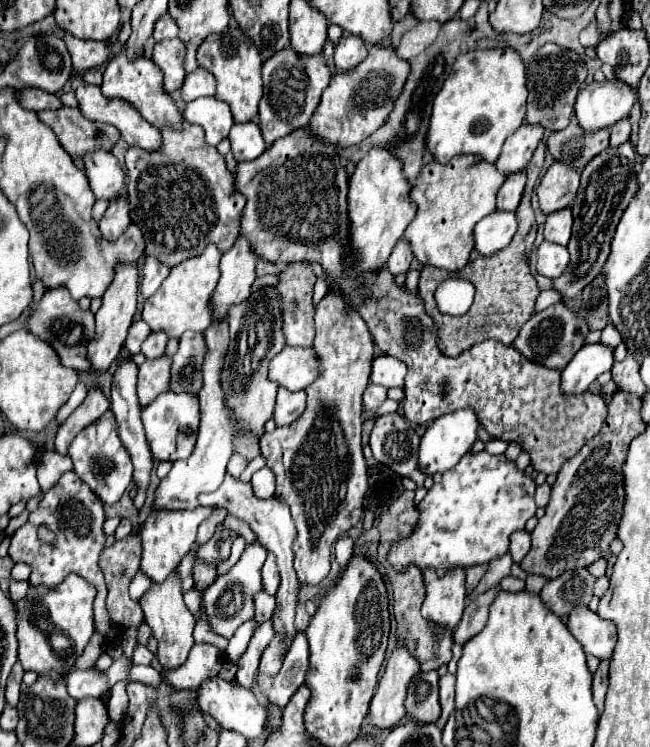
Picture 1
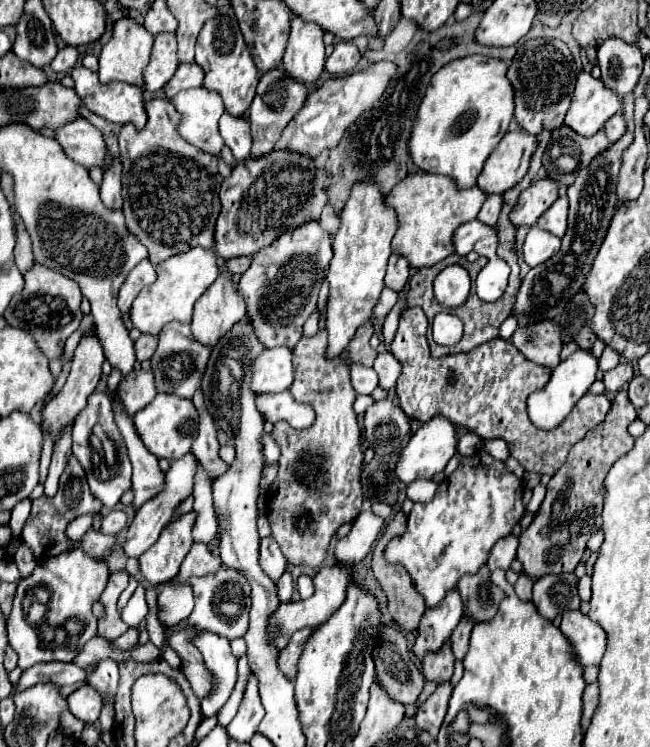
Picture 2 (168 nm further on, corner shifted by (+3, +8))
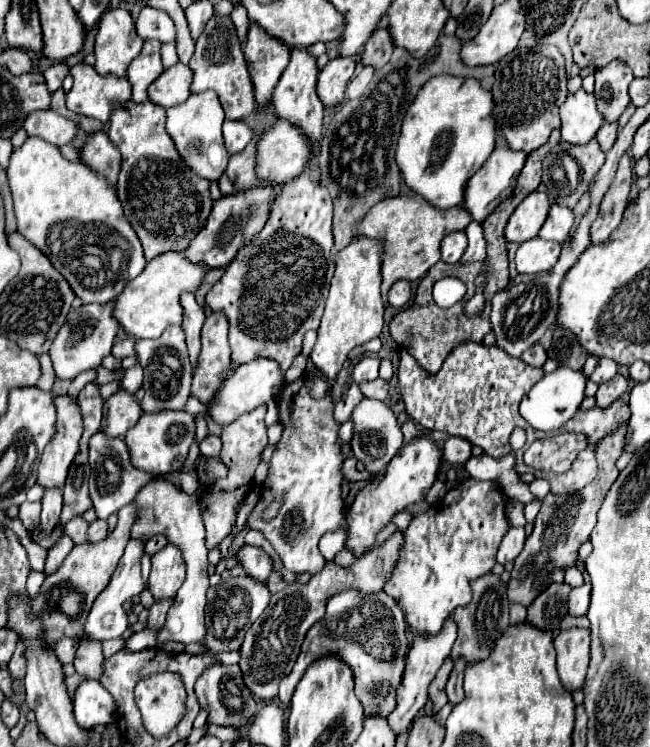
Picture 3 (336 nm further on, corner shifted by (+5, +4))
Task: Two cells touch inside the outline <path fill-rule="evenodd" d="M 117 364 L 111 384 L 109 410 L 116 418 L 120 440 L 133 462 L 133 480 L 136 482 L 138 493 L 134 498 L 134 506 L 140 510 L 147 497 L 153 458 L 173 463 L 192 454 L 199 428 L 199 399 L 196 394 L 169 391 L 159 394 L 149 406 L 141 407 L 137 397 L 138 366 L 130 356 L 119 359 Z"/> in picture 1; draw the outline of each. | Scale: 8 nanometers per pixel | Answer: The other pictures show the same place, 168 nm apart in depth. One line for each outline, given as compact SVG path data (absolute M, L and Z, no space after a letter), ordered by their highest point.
M123 357L117 361L116 372L111 386L112 393L110 395L110 408L113 412L113 417L116 418L117 430L120 440L129 452L129 457L133 462L133 480L136 482L137 496L134 498L134 506L140 510L144 505L144 500L147 497L147 487L151 480L151 471L153 456L150 451L150 445L146 439L144 426L142 423L141 413L143 407L140 406L137 397L137 372L138 366L131 360L131 357Z
M164 392L143 407L142 423L150 451L158 461L186 459L196 444L199 428L199 399L196 394Z

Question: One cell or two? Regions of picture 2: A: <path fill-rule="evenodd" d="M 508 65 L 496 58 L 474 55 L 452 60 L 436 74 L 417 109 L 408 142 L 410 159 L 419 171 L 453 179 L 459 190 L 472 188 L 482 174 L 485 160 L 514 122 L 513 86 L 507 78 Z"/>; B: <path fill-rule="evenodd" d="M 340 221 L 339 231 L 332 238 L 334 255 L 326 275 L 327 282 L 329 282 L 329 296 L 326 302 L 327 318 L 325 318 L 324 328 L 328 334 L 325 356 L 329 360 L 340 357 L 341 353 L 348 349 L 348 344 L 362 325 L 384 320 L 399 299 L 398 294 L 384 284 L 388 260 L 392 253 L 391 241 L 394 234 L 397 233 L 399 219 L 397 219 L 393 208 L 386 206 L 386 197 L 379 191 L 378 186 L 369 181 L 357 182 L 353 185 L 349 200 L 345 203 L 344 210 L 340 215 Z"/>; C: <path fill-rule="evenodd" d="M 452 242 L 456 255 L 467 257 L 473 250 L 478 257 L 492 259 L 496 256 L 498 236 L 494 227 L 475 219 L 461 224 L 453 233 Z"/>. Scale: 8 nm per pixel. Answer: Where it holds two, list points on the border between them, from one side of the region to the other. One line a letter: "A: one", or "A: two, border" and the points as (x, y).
A: one
B: two, border (385, 286), (380, 291), (380, 295), (372, 309), (372, 316), (375, 320)
C: one

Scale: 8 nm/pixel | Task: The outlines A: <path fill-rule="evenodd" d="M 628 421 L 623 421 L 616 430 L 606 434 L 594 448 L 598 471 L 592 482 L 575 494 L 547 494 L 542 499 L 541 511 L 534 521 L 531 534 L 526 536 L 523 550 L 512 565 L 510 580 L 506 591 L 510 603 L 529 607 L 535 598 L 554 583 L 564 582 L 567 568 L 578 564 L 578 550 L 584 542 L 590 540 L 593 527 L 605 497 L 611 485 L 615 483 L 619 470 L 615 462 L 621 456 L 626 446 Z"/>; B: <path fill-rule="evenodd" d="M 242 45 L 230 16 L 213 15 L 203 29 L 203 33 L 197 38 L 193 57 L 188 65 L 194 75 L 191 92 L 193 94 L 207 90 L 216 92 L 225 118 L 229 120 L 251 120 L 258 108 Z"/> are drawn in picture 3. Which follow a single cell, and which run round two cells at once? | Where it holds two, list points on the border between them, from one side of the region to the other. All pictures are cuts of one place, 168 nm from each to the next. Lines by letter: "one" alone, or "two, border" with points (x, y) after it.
A: one
B: one

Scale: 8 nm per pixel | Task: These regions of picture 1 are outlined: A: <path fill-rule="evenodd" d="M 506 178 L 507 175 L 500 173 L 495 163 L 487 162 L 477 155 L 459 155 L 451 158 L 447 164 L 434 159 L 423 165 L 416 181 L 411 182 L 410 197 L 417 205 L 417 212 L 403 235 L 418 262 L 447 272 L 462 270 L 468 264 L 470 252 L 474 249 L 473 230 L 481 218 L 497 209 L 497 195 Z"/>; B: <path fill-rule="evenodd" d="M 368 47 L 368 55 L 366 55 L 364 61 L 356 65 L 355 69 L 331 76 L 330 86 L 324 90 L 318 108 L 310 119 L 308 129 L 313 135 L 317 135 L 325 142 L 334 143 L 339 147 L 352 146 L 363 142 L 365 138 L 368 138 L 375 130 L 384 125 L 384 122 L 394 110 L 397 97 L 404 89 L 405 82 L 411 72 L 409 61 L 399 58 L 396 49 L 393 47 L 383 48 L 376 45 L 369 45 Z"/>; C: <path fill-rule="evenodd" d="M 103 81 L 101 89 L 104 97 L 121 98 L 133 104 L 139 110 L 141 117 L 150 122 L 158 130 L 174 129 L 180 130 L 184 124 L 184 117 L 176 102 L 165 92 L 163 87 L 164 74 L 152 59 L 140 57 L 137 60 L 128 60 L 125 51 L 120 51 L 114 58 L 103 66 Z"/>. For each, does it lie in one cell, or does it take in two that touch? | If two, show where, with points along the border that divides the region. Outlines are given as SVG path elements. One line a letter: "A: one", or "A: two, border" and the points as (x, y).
A: one
B: one
C: one

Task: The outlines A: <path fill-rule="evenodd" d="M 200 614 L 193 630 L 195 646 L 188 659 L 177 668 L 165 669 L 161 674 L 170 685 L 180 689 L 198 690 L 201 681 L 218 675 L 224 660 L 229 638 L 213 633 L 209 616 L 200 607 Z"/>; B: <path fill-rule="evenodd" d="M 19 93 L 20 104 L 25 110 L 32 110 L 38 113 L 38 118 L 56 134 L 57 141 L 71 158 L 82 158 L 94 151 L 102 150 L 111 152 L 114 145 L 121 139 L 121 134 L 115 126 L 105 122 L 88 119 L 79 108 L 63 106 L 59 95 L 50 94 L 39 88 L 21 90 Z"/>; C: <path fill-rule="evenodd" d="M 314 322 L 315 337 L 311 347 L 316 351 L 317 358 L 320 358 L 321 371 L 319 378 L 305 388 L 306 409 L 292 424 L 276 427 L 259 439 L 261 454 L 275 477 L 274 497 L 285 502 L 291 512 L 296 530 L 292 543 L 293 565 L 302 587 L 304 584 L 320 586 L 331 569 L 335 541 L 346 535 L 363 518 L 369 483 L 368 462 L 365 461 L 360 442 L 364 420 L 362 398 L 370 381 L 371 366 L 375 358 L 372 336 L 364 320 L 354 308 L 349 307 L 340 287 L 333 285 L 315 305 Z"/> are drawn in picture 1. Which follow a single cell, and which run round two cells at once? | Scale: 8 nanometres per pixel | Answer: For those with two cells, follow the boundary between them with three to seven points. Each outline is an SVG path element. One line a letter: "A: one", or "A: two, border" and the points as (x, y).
A: two, border (195, 644), (208, 643), (213, 645), (223, 660)
B: two, border (63, 106), (58, 109), (44, 109), (37, 112)
C: one

